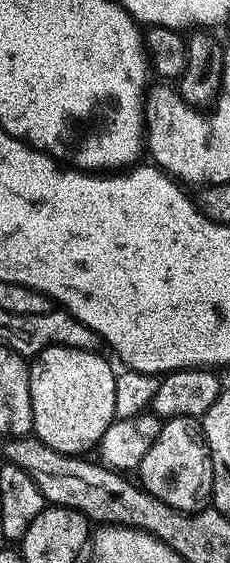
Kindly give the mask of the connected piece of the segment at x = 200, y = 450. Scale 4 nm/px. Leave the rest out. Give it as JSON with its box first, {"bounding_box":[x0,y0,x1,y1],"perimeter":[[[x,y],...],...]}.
{"bounding_box":[139,416,213,512],"perimeter":[[[176,416],[164,421],[155,446],[151,446],[143,458],[139,475],[139,483],[145,491],[175,510],[200,512],[206,507],[213,495],[213,459],[205,443],[202,421],[196,416]]]}

